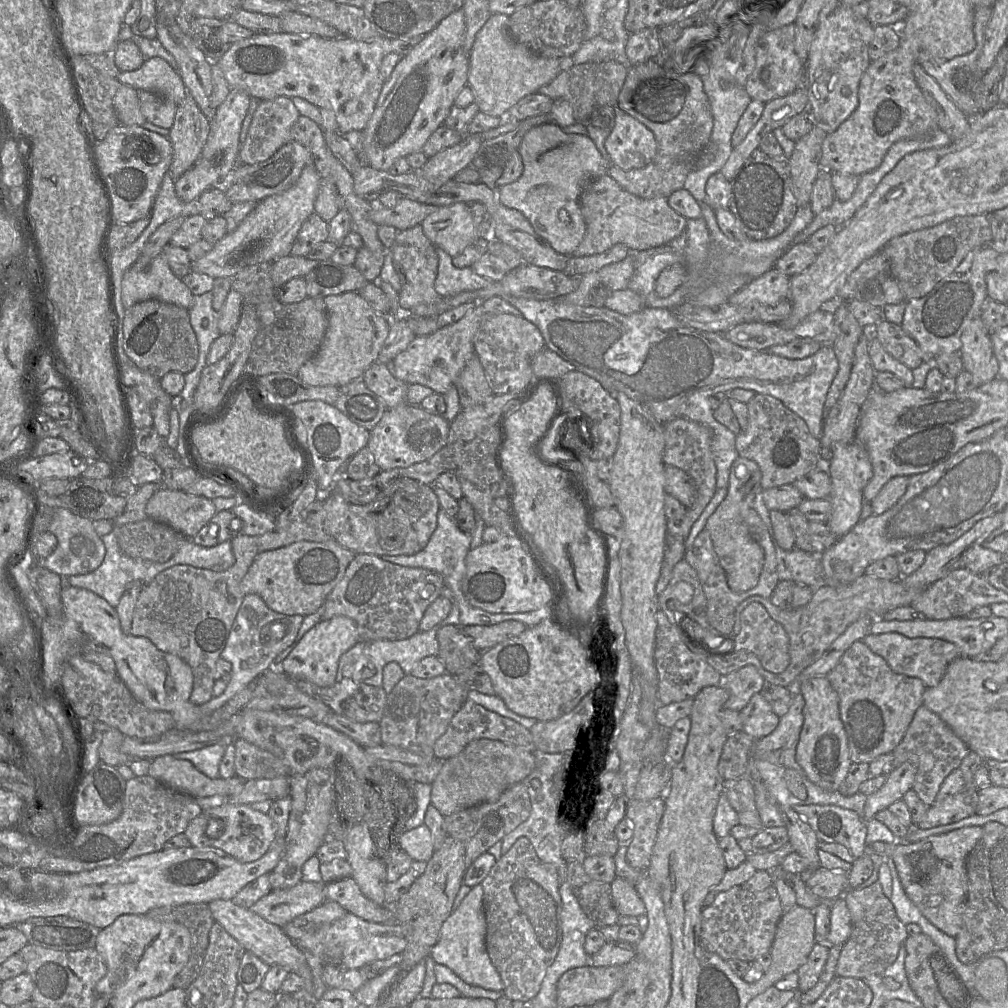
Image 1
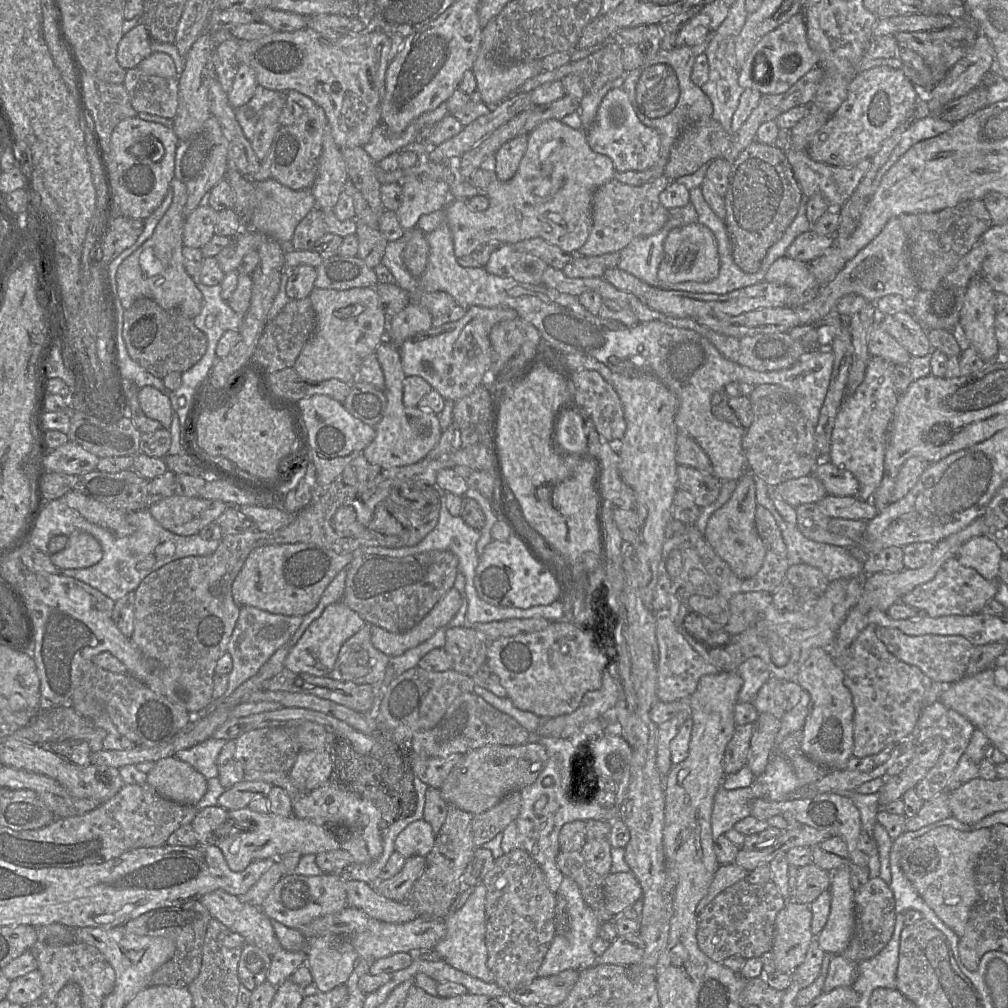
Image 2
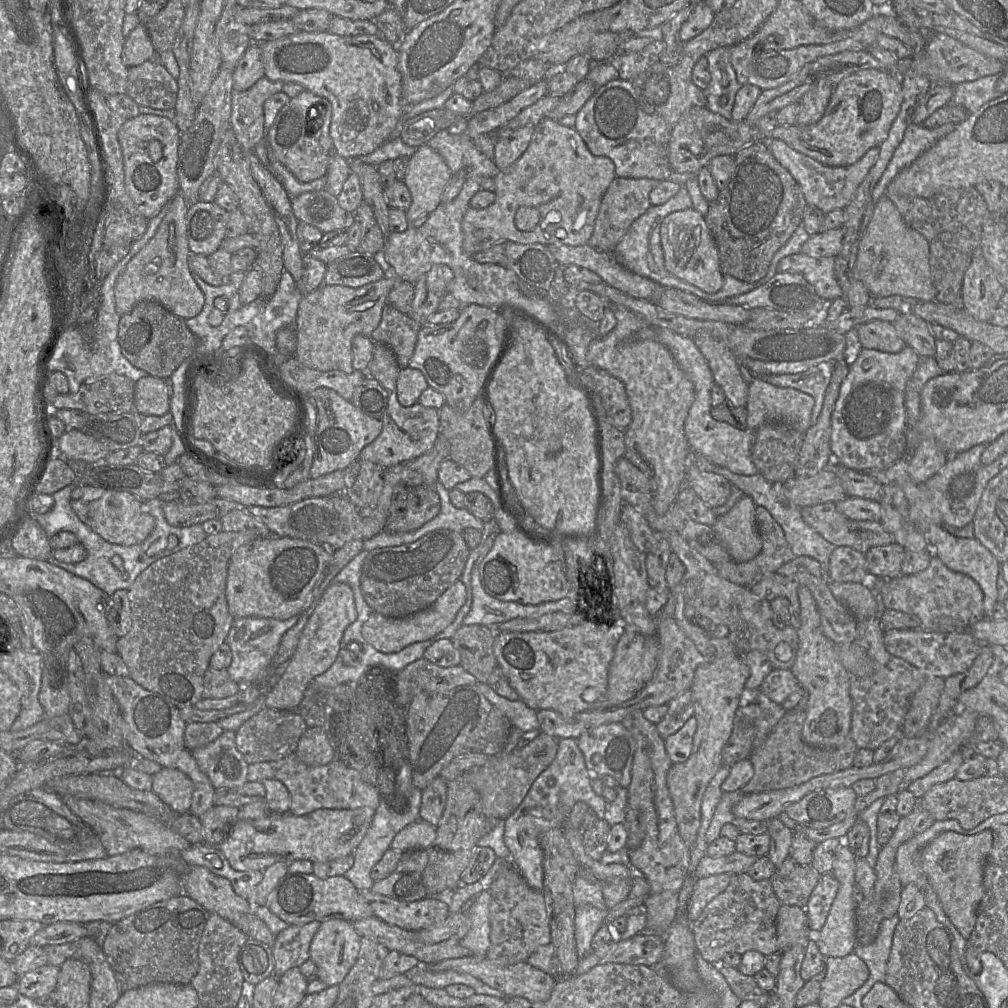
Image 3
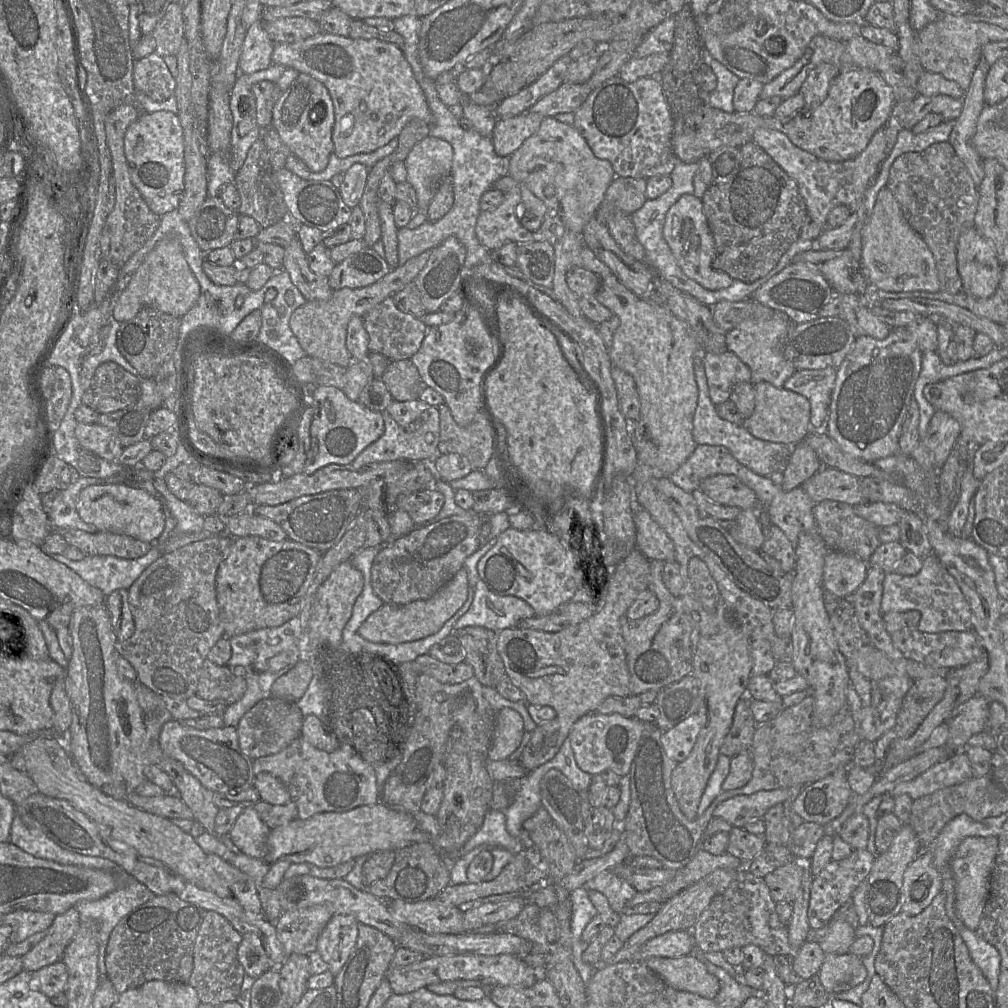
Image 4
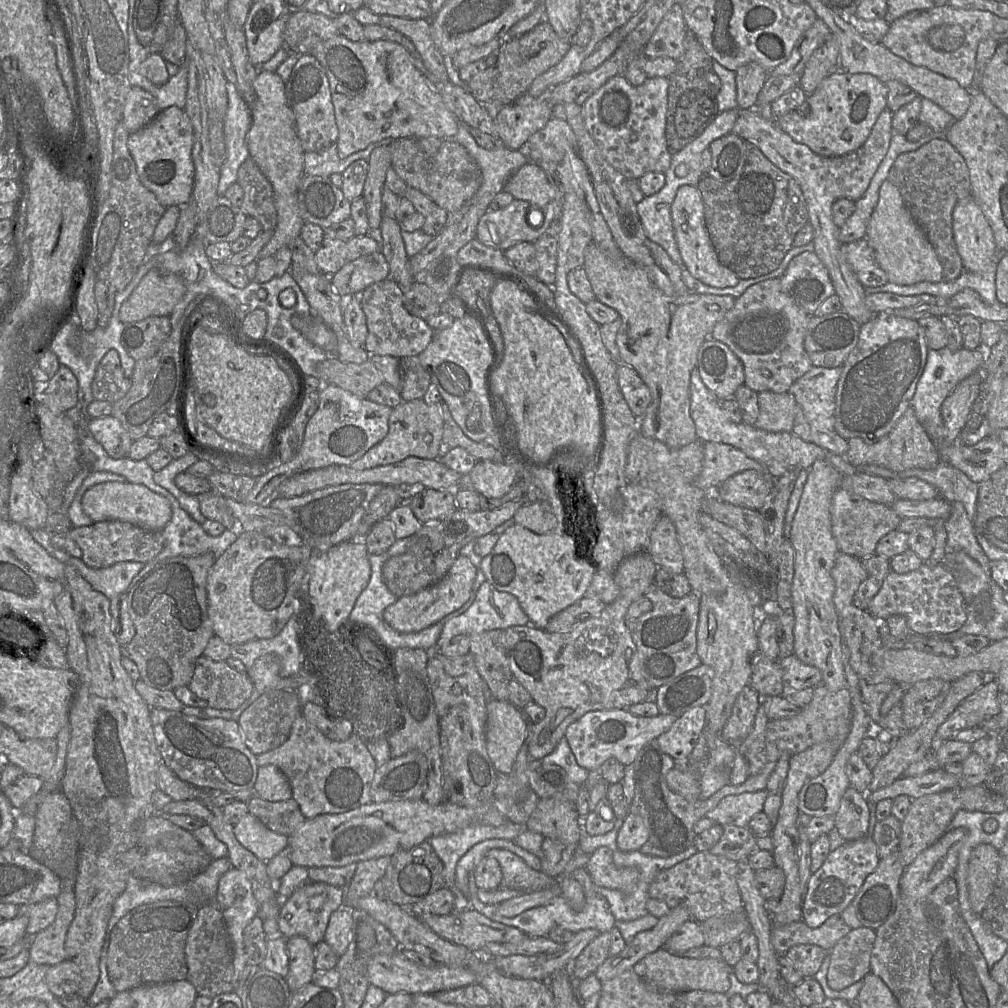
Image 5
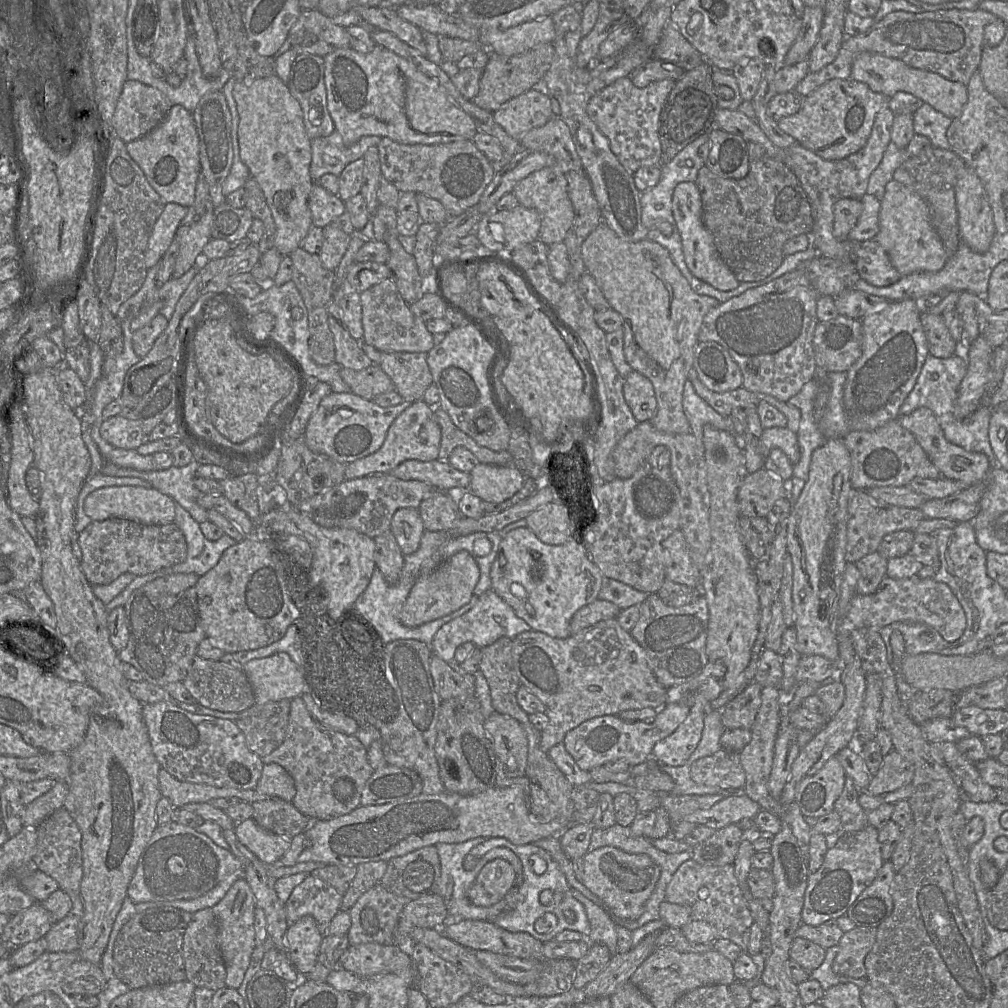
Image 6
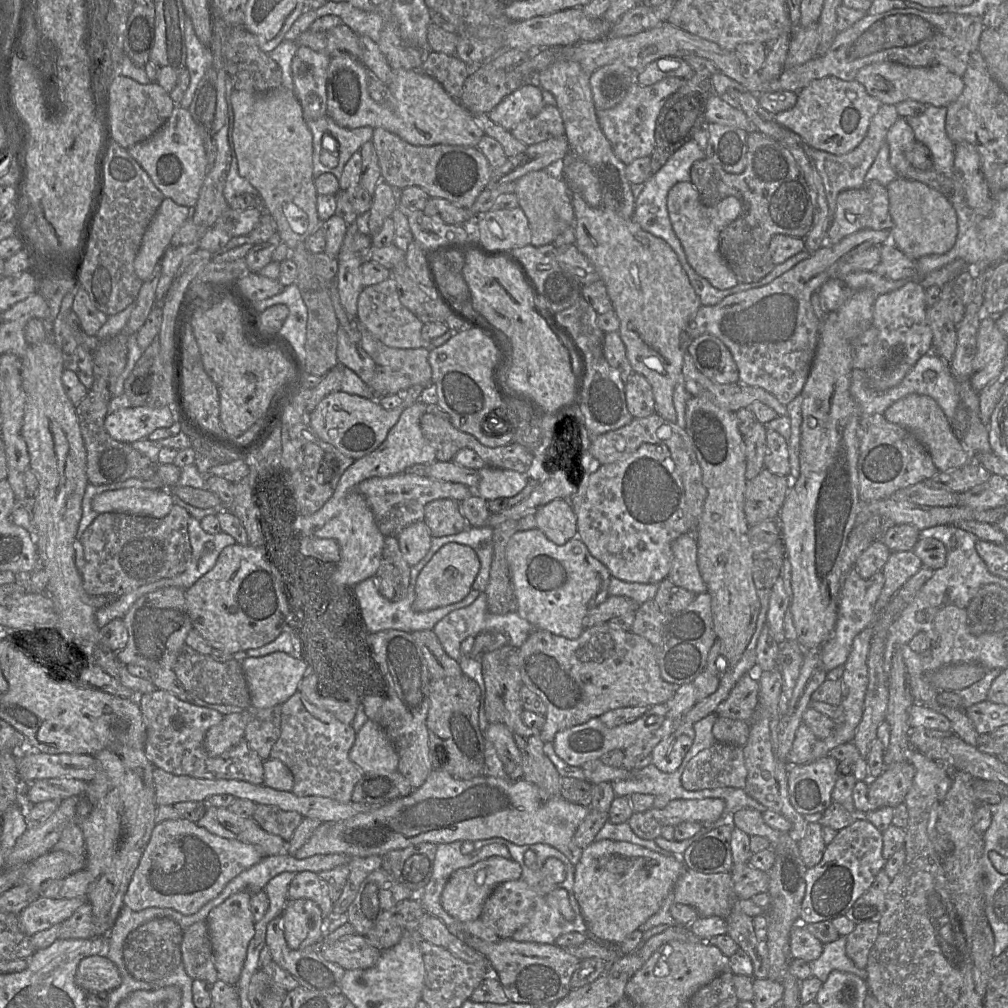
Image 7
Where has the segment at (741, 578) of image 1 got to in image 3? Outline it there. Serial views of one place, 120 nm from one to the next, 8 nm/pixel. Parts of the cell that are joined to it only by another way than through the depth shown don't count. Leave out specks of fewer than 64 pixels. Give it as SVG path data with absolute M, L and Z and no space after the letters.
M743 495L712 525L720 542L735 562L750 561L762 550L763 542L756 525L756 507L750 496Z

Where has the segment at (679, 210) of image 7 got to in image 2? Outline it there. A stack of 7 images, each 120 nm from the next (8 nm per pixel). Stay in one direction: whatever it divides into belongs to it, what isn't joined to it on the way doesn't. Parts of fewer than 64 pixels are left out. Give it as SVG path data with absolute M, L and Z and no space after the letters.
M700 222L671 229L663 247L664 257L658 270L658 278L663 285L688 281L709 282L718 276L720 259L717 241L713 232Z

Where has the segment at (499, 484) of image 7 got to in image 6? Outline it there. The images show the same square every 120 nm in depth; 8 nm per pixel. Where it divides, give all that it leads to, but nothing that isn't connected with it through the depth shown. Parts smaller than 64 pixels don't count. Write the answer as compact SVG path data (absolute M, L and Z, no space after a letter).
M479 463L470 472L468 490L483 501L503 502L523 487L525 479L513 464L496 466Z

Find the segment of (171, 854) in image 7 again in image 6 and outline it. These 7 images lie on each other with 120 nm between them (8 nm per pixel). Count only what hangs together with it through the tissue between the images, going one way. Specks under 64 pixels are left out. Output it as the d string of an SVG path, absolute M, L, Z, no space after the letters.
M170 821L157 826L143 850L128 885L127 897L135 903L195 899L240 868L230 850L219 847L194 828Z

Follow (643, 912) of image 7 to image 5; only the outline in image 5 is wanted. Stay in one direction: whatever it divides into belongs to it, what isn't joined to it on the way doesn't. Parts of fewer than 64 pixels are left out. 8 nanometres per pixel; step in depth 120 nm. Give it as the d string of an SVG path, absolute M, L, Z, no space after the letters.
M605 846L590 855L586 869L596 887L618 890L627 895L636 890L640 877L635 867L617 867L612 851Z

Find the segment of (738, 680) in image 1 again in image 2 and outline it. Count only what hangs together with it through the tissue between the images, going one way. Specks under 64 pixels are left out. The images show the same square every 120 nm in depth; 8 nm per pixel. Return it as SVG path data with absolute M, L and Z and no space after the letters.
M758 657L747 659L738 667L737 672L743 679L737 700L743 703L752 702L760 688L771 677L766 664Z

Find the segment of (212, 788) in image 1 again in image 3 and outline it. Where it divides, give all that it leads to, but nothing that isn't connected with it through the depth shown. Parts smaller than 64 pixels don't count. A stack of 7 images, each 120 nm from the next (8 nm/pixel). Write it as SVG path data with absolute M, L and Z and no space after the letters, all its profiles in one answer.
M164 768L152 775L152 791L178 814L189 812L194 785L177 769Z

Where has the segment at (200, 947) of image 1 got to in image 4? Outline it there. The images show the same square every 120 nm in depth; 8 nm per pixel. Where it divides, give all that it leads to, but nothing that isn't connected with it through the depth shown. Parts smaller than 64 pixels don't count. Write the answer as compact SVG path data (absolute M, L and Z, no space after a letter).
M169 893L155 895L123 917L110 934L105 955L107 977L117 993L121 994L129 989L140 987L151 980L188 983L194 965L194 943L205 913L206 910L203 908Z

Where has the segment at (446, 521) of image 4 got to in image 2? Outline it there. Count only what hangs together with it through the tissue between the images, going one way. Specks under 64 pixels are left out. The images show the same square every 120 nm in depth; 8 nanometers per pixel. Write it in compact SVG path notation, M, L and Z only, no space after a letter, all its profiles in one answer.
M431 550L404 557L357 552L347 567L342 601L367 624L404 633L418 624L453 587L459 560L450 551Z

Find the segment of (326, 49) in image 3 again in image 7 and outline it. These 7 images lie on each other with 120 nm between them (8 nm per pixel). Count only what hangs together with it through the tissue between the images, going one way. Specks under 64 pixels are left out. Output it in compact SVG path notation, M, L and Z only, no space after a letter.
M348 56L332 57L327 70L327 115L339 126L354 129L364 126L383 128L409 144L417 146L454 145L476 147L485 135L473 115L459 101L451 98L442 85L420 70L394 70L388 84L389 99L384 103L375 102L368 91L370 73L359 61Z

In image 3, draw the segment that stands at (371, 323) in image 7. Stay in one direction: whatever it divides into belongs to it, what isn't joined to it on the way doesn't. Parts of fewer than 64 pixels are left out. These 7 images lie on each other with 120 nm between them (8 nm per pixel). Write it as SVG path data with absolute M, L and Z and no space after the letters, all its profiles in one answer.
M386 304L382 310L381 321L370 338L374 343L388 346L402 369L409 365L421 328L413 318Z

